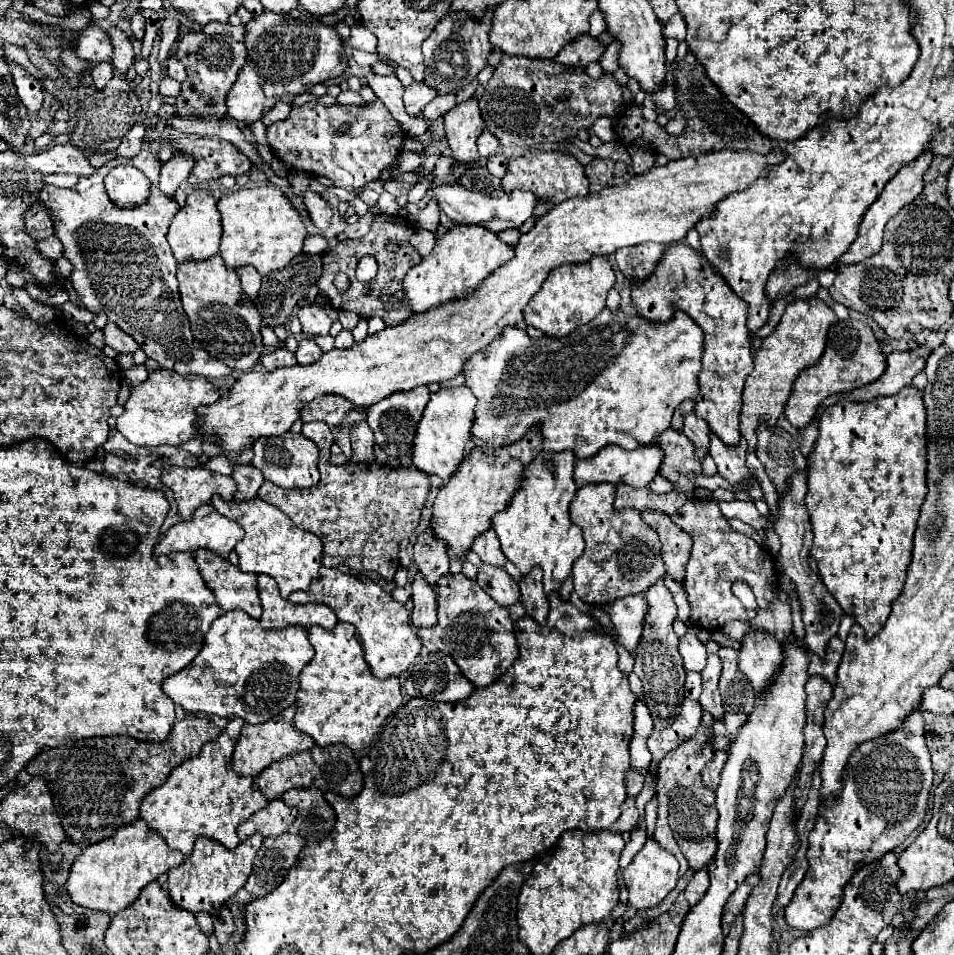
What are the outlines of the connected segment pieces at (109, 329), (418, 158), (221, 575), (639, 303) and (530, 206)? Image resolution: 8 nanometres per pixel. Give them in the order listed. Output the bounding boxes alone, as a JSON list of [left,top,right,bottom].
[[103,323,139,353],[393,153,423,177],[195,549,261,619],[631,243,753,443],[433,183,537,233]]

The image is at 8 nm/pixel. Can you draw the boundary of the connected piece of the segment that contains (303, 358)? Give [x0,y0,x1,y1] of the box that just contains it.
[295,339,323,365]

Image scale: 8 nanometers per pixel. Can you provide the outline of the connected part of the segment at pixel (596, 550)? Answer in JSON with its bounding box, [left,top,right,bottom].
[569,485,665,605]

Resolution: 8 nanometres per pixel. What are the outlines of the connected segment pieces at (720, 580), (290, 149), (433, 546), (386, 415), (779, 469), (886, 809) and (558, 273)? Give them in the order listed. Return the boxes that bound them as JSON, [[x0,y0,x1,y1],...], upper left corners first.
[[671,499,777,631],[267,99,405,191],[413,529,449,589],[367,387,429,457],[757,425,807,495],[785,709,933,931],[523,257,615,337]]

